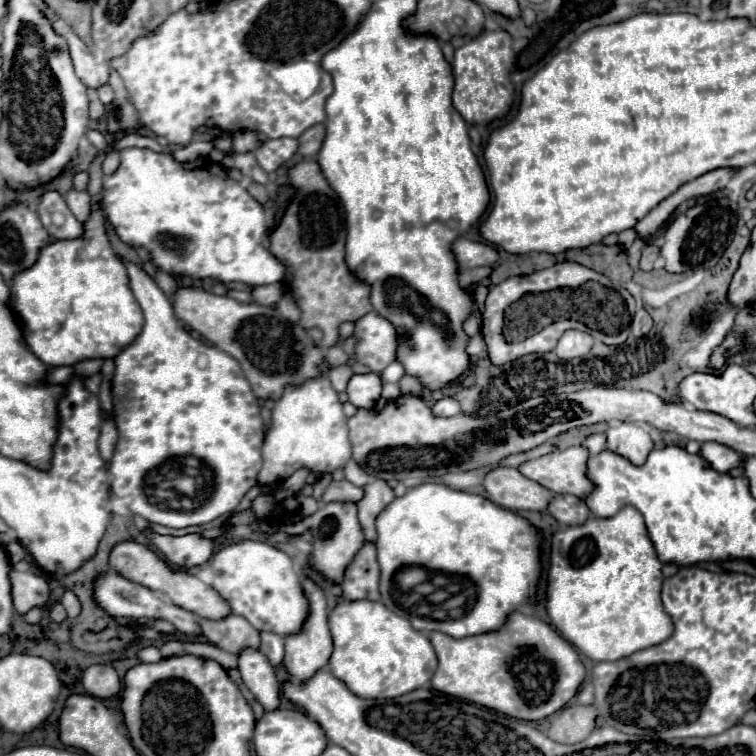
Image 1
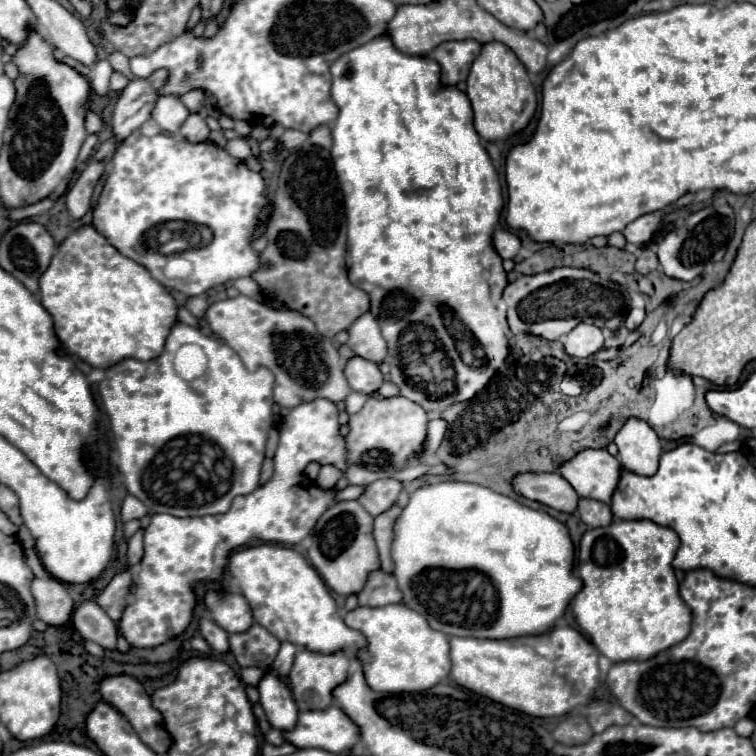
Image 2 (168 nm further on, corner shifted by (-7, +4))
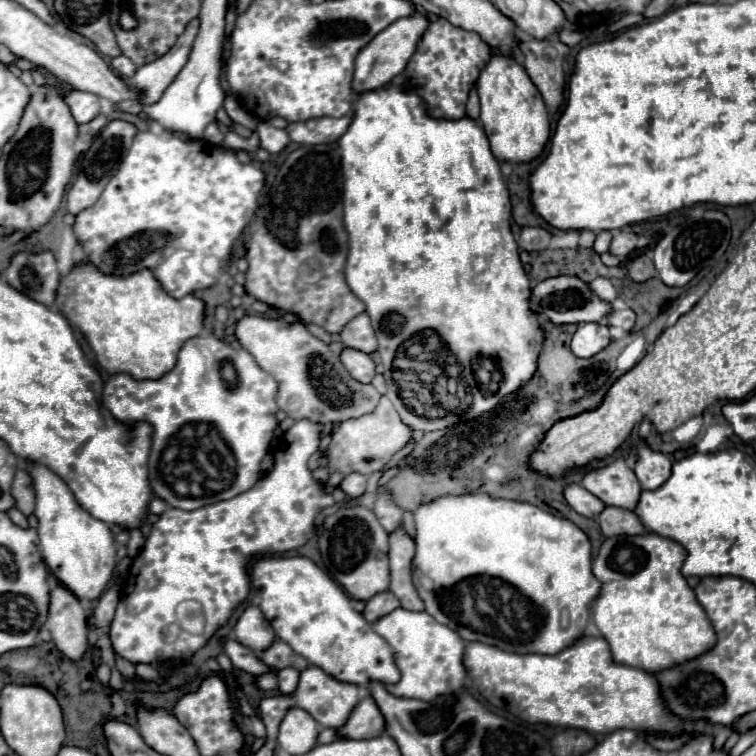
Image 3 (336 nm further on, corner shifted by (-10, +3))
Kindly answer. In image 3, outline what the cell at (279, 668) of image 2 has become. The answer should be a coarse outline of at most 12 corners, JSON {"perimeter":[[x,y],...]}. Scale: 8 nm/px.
{"perimeter":[[294,667],[278,671],[278,687],[290,695],[298,685]]}

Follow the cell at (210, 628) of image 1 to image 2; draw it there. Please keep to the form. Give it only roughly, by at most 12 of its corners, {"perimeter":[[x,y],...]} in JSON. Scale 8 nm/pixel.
{"perimeter":[[263,626],[229,636],[239,666],[269,668],[279,640]]}

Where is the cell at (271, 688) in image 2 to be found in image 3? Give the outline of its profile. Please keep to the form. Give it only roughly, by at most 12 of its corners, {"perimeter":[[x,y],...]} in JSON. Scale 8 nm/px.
{"perimeter":[[288,709],[278,745],[288,755],[316,745],[316,721],[304,709]]}

